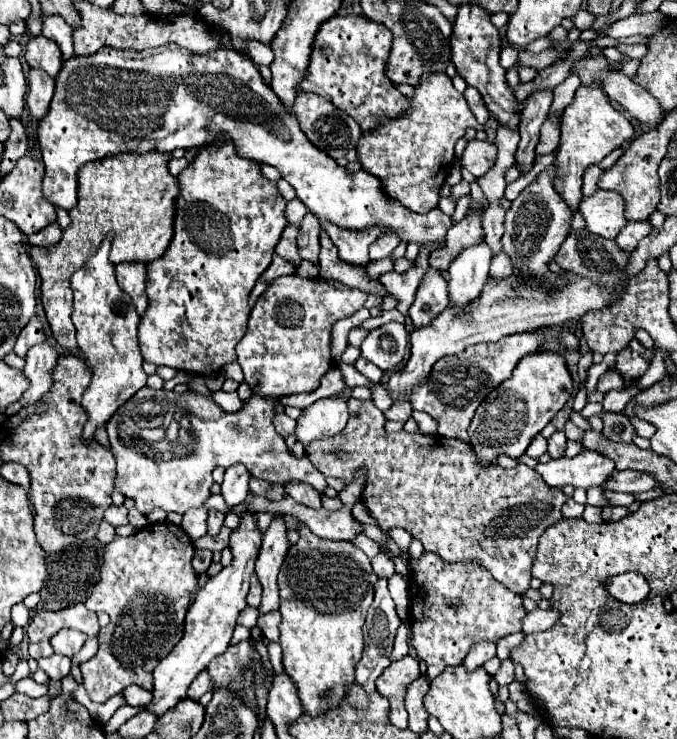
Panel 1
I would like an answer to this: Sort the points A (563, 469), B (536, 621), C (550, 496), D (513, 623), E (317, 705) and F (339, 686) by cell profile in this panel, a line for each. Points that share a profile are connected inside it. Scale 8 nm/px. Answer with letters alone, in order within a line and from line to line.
A
B
C
D
E F

